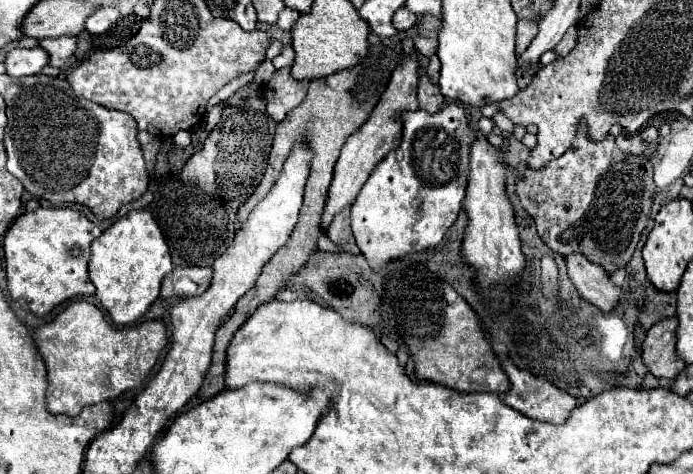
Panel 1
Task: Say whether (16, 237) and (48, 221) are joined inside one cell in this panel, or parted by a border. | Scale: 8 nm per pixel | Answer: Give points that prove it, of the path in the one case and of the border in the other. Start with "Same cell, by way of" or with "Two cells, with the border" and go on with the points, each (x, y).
Same cell, by way of (34, 235)

